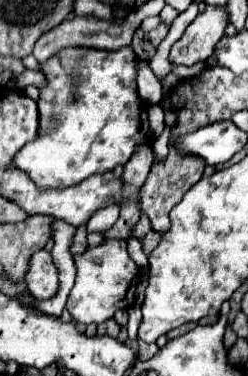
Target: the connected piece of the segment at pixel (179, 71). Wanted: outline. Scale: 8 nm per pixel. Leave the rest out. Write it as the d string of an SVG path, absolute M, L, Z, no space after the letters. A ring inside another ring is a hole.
M199 62L191 67L184 65L171 65L171 71L181 79L194 78L201 74L203 69L206 68L205 62Z

